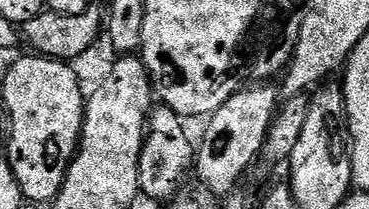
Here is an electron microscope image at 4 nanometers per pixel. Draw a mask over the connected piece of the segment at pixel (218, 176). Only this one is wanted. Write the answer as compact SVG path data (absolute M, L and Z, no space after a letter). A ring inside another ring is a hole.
M253 83L250 89L229 93L218 109L208 118L205 138L199 141L195 153L195 173L213 193L229 193L233 185L241 181L241 176L253 165L253 160L264 150L265 137L277 116L279 89L273 83Z

